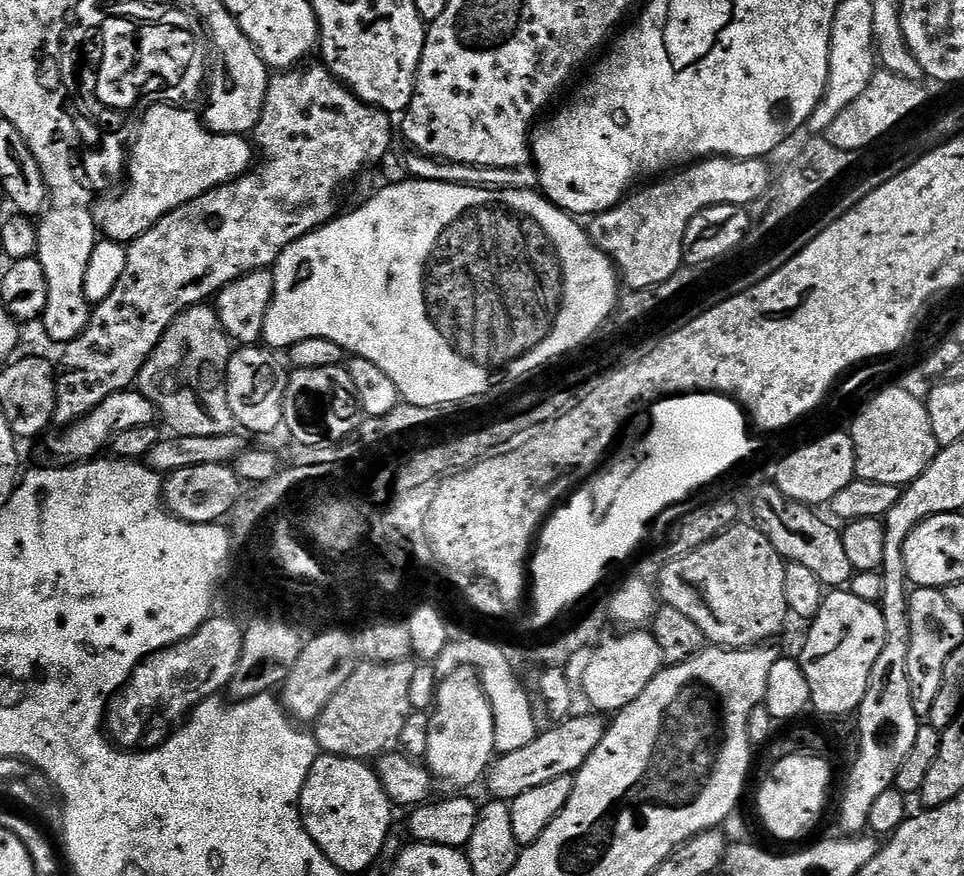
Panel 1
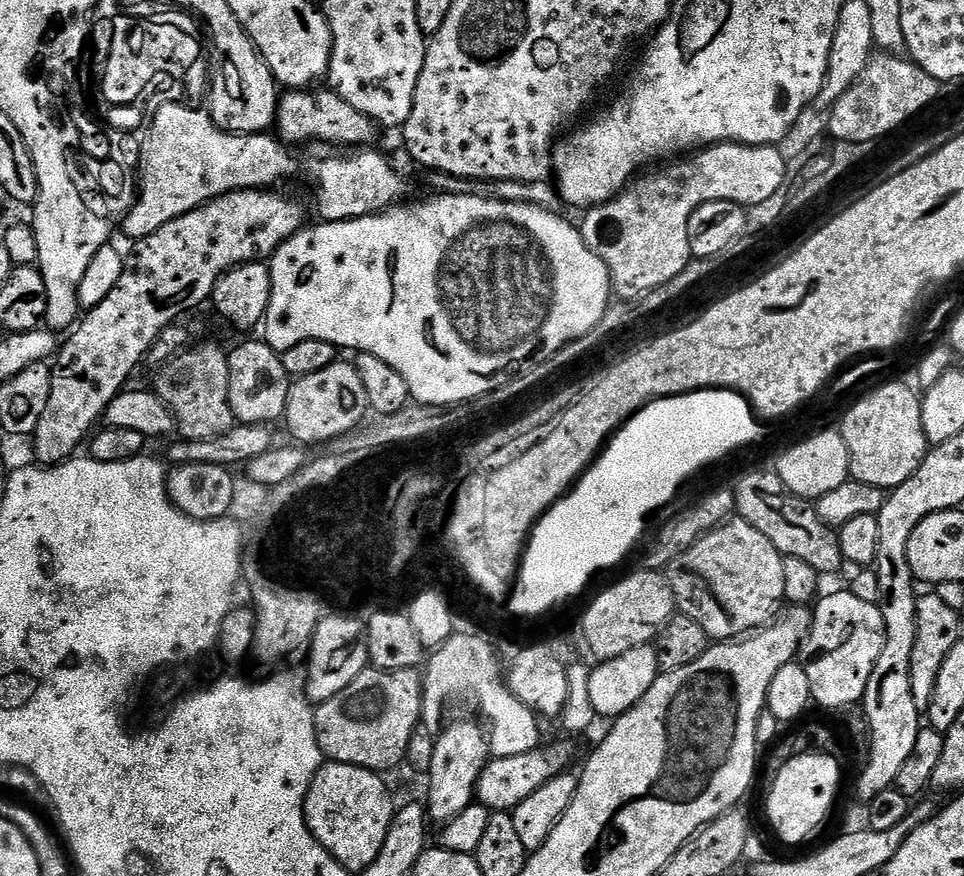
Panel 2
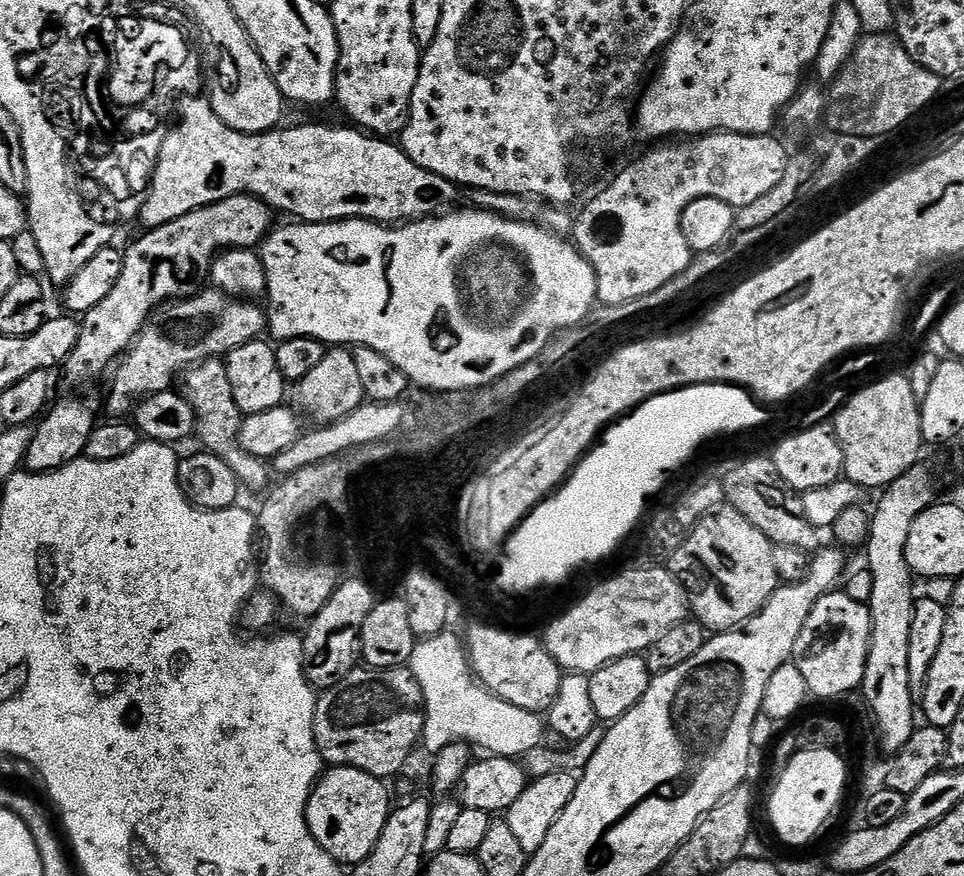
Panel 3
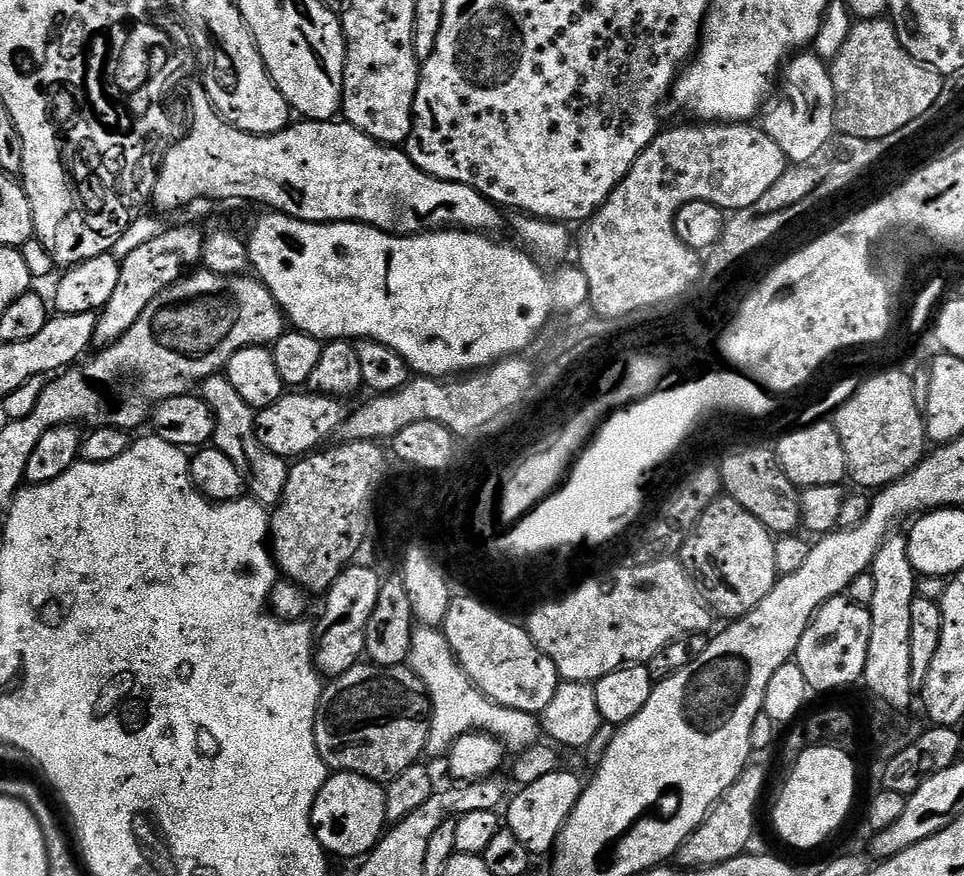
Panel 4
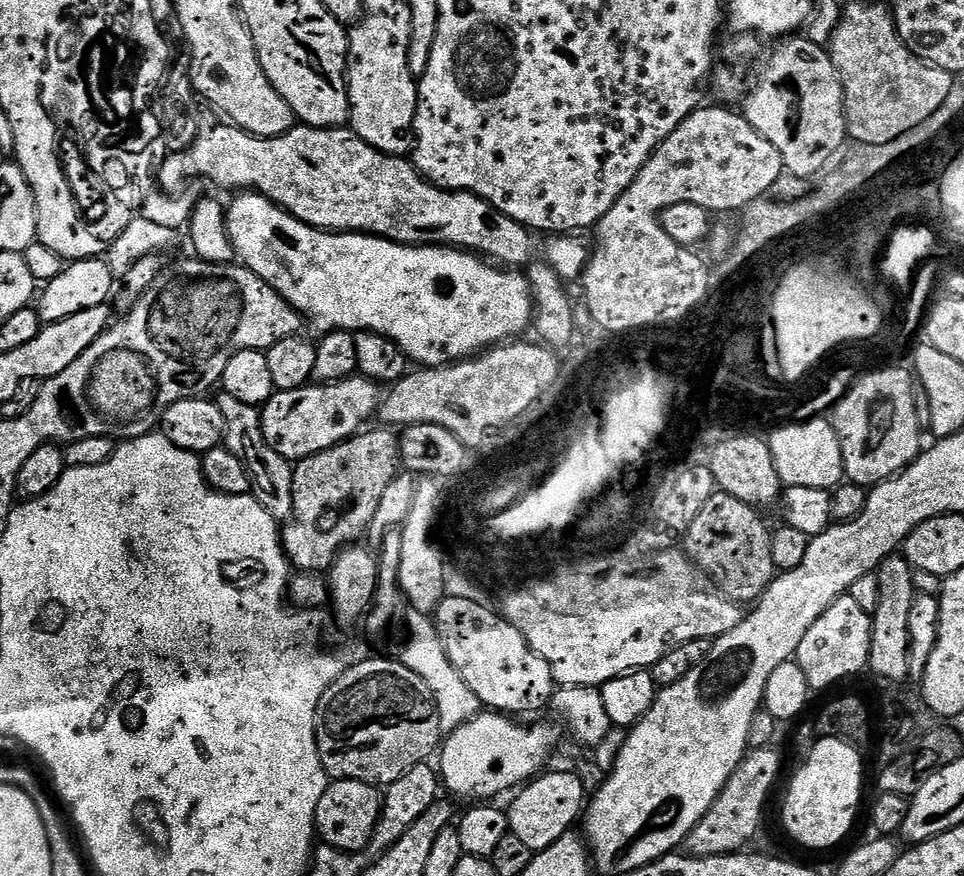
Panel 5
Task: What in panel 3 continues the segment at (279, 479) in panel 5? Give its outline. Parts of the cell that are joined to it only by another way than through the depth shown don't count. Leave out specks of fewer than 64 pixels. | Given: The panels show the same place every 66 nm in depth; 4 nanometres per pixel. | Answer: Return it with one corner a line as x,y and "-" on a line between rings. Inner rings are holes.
213,358
194,364
183,373
182,384
183,380
182,394
188,399
196,415
195,435
198,440
200,436
201,442
204,443
201,445
218,458
222,458
226,466
234,470
234,474
247,491
249,488
252,492
262,491
263,493
269,487
270,464
269,461
259,460
254,454
248,454
246,450
242,450
238,442
244,416
238,402
234,402
234,390
230,390
230,374
226,374
224,360

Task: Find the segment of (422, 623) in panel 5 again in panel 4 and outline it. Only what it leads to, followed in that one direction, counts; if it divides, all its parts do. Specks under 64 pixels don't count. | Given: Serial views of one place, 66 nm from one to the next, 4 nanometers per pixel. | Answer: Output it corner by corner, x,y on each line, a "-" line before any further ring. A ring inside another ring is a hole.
417,627
412,633
412,648
409,650
407,667
411,668
412,673
418,677
426,686
428,697
432,699
432,729
428,735
427,755
443,757
451,749
455,740
468,735
469,732
485,732
504,745
505,749
519,754
524,749
537,743
540,728
536,725
537,717
531,712
519,712
510,710
501,704
495,704
488,700
479,690
472,685
470,678
460,668
456,661
456,655
450,650
450,644
446,642
443,631
440,628

